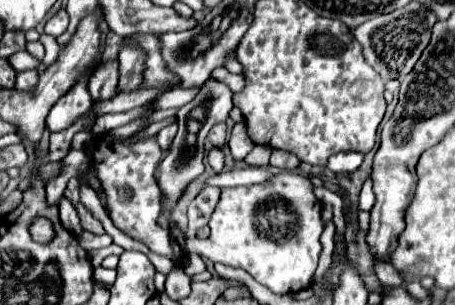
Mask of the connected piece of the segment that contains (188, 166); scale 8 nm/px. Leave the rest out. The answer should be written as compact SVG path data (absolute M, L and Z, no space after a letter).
M209 77L201 85L201 89L193 97L193 101L189 101L185 107L181 107L177 111L179 131L177 131L171 147L169 147L169 153L161 159L159 169L157 169L157 179L159 179L159 187L163 189L167 209L171 209L175 205L175 201L181 197L181 191L187 187L187 183L203 173L203 169L205 169L203 159L205 159L205 153L207 153L205 151L207 133L215 123L225 121L229 117L231 109L233 109L233 91L225 83Z

